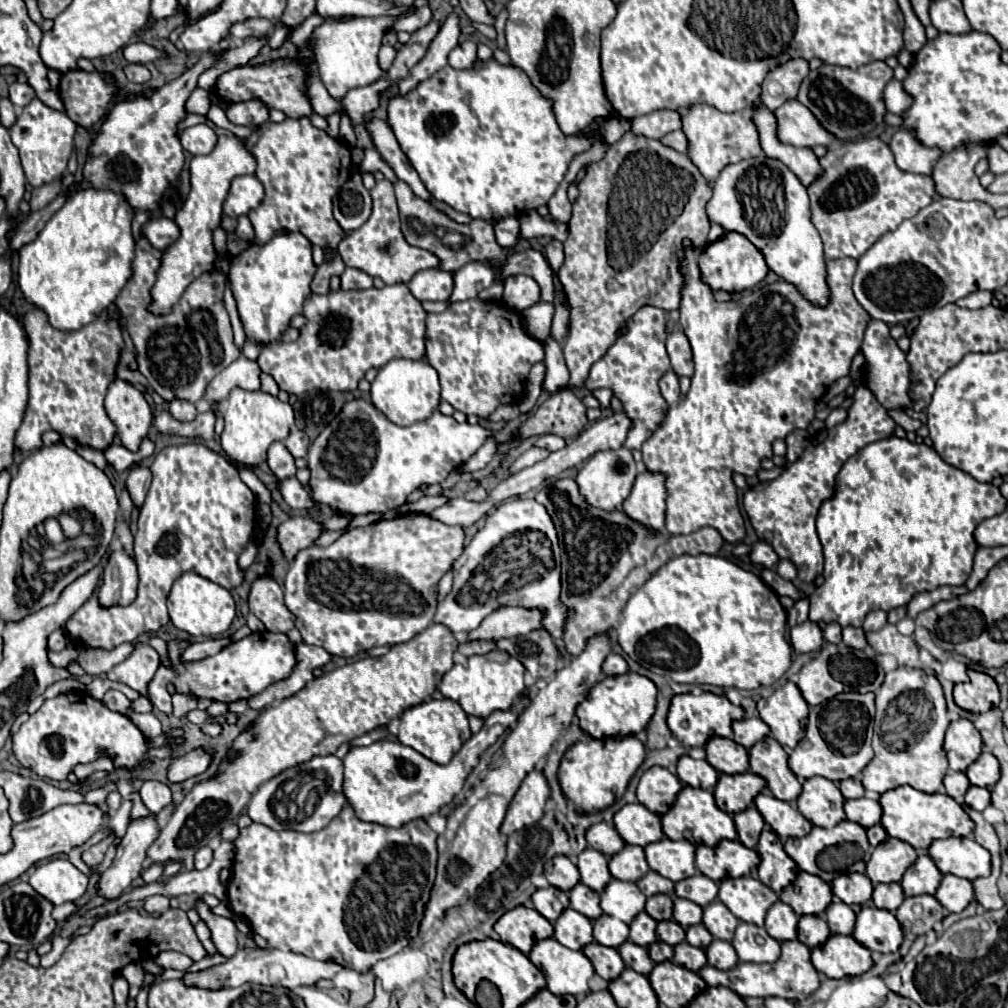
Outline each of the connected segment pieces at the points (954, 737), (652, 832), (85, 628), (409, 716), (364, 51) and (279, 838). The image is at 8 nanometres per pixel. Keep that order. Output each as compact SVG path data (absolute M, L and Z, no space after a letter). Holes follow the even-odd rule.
M957 719L949 723L943 749L949 759L949 769L965 771L979 757L983 749L983 741L971 721Z
M641 803L623 805L613 817L615 829L621 835L621 839L625 843L641 847L663 839L663 827L659 825L659 821L659 815L649 811Z
M183 443L175 447L165 447L157 453L155 461L149 465L153 481L147 493L147 499L139 513L139 529L135 533L135 562L139 567L139 593L137 599L127 607L103 609L93 595L77 613L67 621L67 633L71 639L83 643L85 647L103 647L113 649L125 641L139 639L141 633L157 633L167 621L167 593L177 577L185 571L195 571L201 577L225 587L235 589L243 583L243 569L239 569L237 559L245 551L257 523L257 499L253 491L239 479L237 469L227 463L225 457L207 449L199 443Z
M431 699L427 703L415 705L403 713L397 737L403 745L413 747L415 751L419 751L421 755L425 755L427 759L431 759L435 763L445 765L463 747L463 743L471 737L471 731L469 731L467 715L457 701Z
M339 17L325 19L321 27L317 27L311 35L311 49L315 53L319 75L323 85L333 97L343 97L353 87L371 85L383 75L383 69L377 61L377 51L381 47L381 39L385 31L394 25L396 18L393 17L353 17L347 23L341 23Z
M345 805L339 815L321 831L315 833L299 833L299 831L291 831L291 829L281 829L281 831L273 831L267 829L265 825L253 823L245 829L241 829L237 841L235 841L235 859L233 859L233 877L231 883L227 887L227 895L229 895L229 905L233 909L233 913L243 915L251 927L253 933L261 935L269 947L279 949L279 951L291 951L291 953L301 953L319 961L335 961L347 969L353 969L357 973L367 973L377 961L387 959L395 953L399 953L401 949L409 947L411 941L419 935L419 925L425 913L425 905L429 903L429 895L435 883L435 865L437 865L437 835L429 829L429 825L423 819L415 819L413 823L401 827L401 829L389 829L377 823L365 823L359 821L353 813L351 807ZM379 863L379 869L371 869L371 865Z

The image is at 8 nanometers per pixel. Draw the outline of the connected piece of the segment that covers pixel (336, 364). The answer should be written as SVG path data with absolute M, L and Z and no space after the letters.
M385 285L383 289L367 289L367 291L337 291L327 295L311 295L305 301L303 315L307 317L307 325L301 327L301 335L293 343L271 343L267 345L257 363L261 371L269 373L279 389L301 395L309 389L333 389L333 391L353 391L357 383L365 377L365 373L375 367L383 367L393 357L405 359L423 359L425 357L425 317L421 303L411 295L407 285Z

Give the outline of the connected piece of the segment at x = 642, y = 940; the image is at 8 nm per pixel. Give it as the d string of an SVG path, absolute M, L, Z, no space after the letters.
M641 911L631 923L629 923L629 939L641 947L651 945L651 941L655 941L655 925L657 921L653 917L649 917L645 911Z

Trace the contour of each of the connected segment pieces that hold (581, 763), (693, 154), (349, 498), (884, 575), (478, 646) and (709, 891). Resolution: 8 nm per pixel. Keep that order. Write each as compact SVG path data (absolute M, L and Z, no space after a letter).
M585 735L581 741L573 743L561 759L559 769L561 789L567 799L575 801L581 813L595 813L599 809L613 805L615 799L619 799L625 793L629 779L635 775L635 771L643 761L645 761L645 745L641 739L637 739L637 735L607 737L607 739L595 739Z
M757 101L755 105L749 105L741 111L733 111L733 113L721 113L711 105L697 103L683 117L683 133L689 143L687 155L689 155L691 163L699 169L699 173L705 177L709 187L713 187L717 175L721 173L721 169L725 165L739 163L743 159L751 159L761 153L759 133L753 123L753 109L755 107L761 107L761 101Z
M353 399L309 445L311 497L339 513L385 513L407 501L423 485L443 483L451 469L461 467L489 435L481 425L457 423L435 411L427 421L399 427L391 423L371 401Z
M891 435L887 439L879 439L875 443L869 443L863 449L859 449L859 453L855 453L853 457L849 457L843 463L841 471L835 477L835 483L837 483L837 487L835 487L833 497L825 499L821 503L819 515L817 515L817 535L819 535L819 541L823 545L823 557L825 557L825 583L821 587L817 587L815 593L809 597L809 603L811 603L809 619L811 621L825 621L825 623L837 621L841 627L847 627L847 625L861 627L863 621L865 621L865 615L869 611L875 611L875 609L889 611L889 609L907 605L915 593L931 591L939 585L965 585L965 581L971 573L971 567L973 567L973 555L979 547L973 539L973 531L977 529L977 525L983 519L999 515L1007 509L1007 499L991 483L979 483L971 475L963 473L961 469L955 469L953 465L947 465L935 453L933 447L927 447L925 443L913 443L909 439L901 439L901 437L895 437L895 435Z
M461 641L459 647L457 647L457 651L461 655L465 655L465 657L469 657L469 655L485 655L485 653L489 653L493 649L495 649L495 645L491 641Z
M697 873L693 877L687 877L675 883L677 897L685 897L701 907L707 907L711 901L715 901L717 891L719 891L719 885L713 879L705 877L703 873Z

